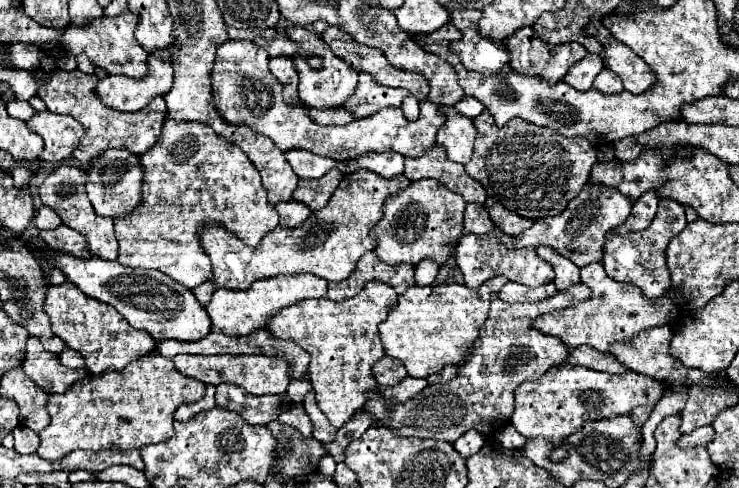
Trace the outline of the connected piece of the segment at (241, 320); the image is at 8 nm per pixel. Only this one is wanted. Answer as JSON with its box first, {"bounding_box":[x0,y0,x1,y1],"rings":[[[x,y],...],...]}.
{"bounding_box":[206,274,328,336],"rings":[[[296,274],[296,276],[274,276],[274,278],[264,278],[256,280],[252,288],[246,290],[228,290],[228,288],[216,288],[212,302],[206,306],[212,326],[222,330],[228,336],[240,336],[254,332],[262,328],[272,312],[278,308],[296,304],[306,298],[324,298],[326,296],[328,282],[320,280],[318,276],[312,274]]]}

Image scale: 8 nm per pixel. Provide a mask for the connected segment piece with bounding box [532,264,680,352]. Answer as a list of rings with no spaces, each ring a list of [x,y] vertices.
[[[588,264],[588,268],[582,268],[580,274],[582,274],[582,284],[586,284],[592,290],[592,296],[586,302],[580,302],[576,306],[540,314],[532,322],[534,330],[562,340],[568,350],[586,344],[598,352],[608,352],[608,348],[614,342],[632,338],[638,332],[648,330],[648,328],[668,326],[668,322],[672,322],[680,316],[680,302],[676,300],[676,290],[672,290],[672,288],[656,304],[648,304],[640,292],[640,288],[612,280],[604,272],[602,264]]]

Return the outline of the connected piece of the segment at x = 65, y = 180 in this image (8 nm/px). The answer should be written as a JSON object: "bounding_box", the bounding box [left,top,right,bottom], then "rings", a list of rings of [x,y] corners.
{"bounding_box":[40,166,118,260],"rings":[[[58,166],[44,182],[40,192],[40,200],[44,206],[52,208],[66,226],[78,230],[80,234],[86,236],[90,250],[96,252],[98,258],[102,260],[116,260],[118,258],[118,242],[114,236],[114,224],[112,218],[102,218],[96,216],[96,212],[92,212],[92,204],[84,192],[84,180],[86,180],[86,172],[74,166]]]}

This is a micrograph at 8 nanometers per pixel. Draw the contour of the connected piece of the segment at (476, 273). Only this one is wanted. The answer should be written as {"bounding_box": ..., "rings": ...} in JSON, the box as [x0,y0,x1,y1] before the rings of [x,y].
{"bounding_box":[456,234,554,290],"rings":[[[476,234],[462,236],[456,246],[456,264],[458,262],[460,262],[458,268],[464,274],[464,284],[472,290],[478,290],[480,284],[484,284],[494,276],[506,276],[508,280],[524,286],[540,286],[554,280],[552,264],[538,258],[538,254],[532,248],[526,250],[506,248],[500,240],[496,240],[496,236],[476,236]]]}

